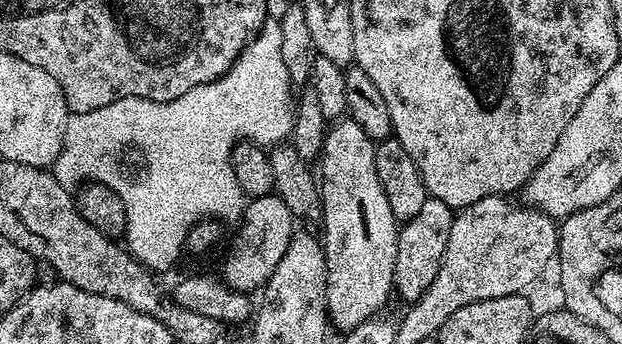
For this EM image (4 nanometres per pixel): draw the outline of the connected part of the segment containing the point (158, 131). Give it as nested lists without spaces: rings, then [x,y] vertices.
[[[269,20],[266,21],[265,27],[247,43],[245,50],[237,57],[231,69],[223,76],[219,76],[219,80],[191,88],[191,92],[183,92],[183,96],[179,96],[170,102],[152,102],[146,98],[120,98],[111,104],[106,104],[103,108],[95,108],[95,112],[70,113],[65,120],[65,135],[63,136],[61,151],[53,162],[51,172],[59,180],[59,184],[63,184],[63,188],[70,192],[76,191],[82,185],[83,180],[99,182],[101,185],[106,186],[108,190],[112,190],[119,200],[123,200],[123,208],[127,212],[127,224],[125,225],[123,242],[129,253],[138,262],[142,262],[150,272],[169,270],[176,264],[181,250],[183,254],[183,251],[186,249],[185,241],[195,224],[206,220],[240,219],[244,215],[247,199],[245,193],[239,188],[239,180],[235,180],[235,168],[231,168],[231,152],[237,147],[238,142],[257,136],[253,134],[292,135],[295,94],[292,94],[289,89],[291,89],[291,83],[289,73],[287,72],[287,64],[283,62],[283,32],[281,31],[281,23],[277,20]]]

